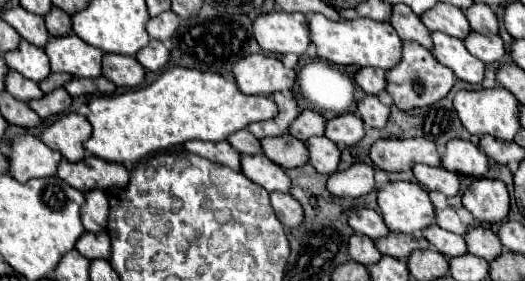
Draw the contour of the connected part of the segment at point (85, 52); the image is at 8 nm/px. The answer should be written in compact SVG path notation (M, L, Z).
M73 34L49 38L45 44L45 54L51 60L53 72L67 72L79 78L101 76L103 52L91 44L85 44L83 40L77 40Z

